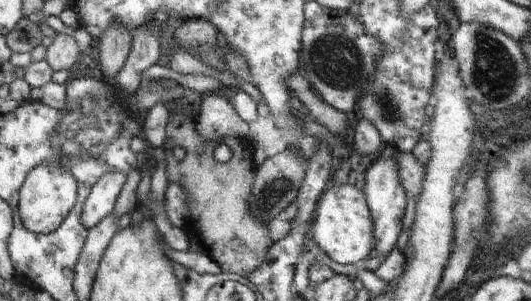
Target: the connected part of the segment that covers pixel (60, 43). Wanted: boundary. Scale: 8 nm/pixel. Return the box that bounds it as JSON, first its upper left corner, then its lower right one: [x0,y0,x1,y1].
[46,34,81,71]

